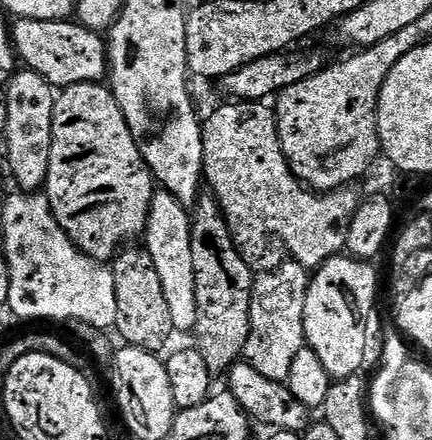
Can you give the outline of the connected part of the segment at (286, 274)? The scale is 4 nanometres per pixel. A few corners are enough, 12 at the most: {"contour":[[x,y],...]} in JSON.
{"contour":[[309,270],[254,278],[242,360],[286,382],[305,348]]}

